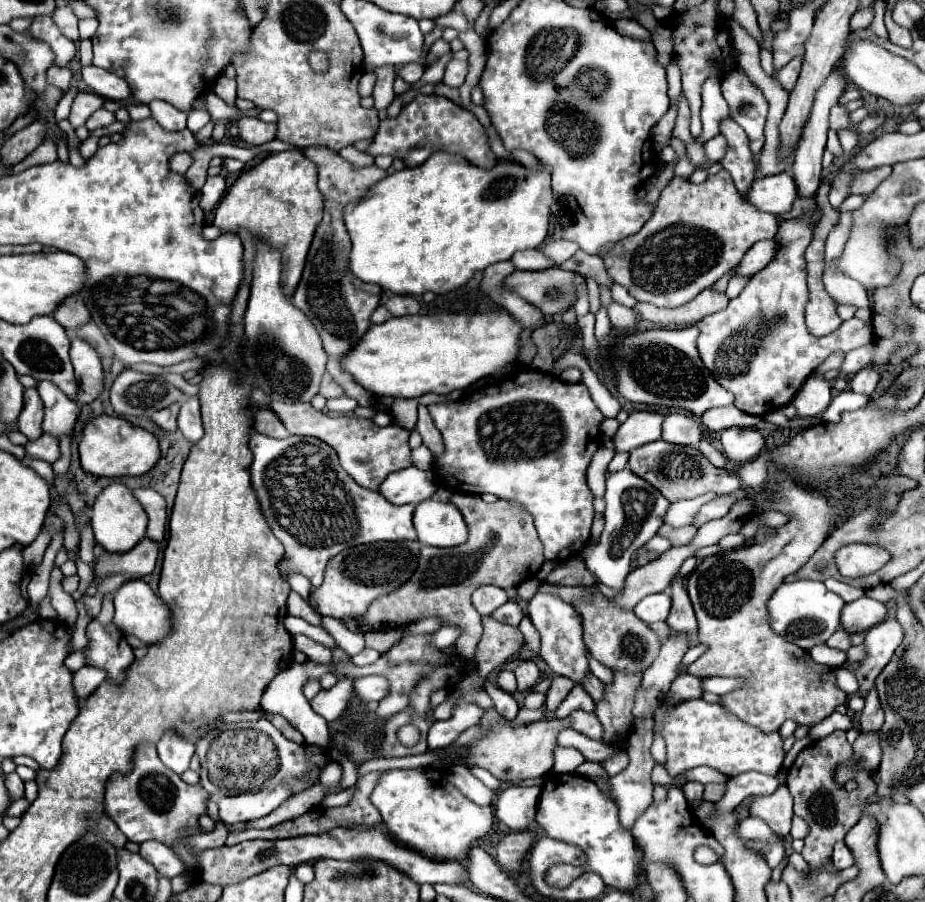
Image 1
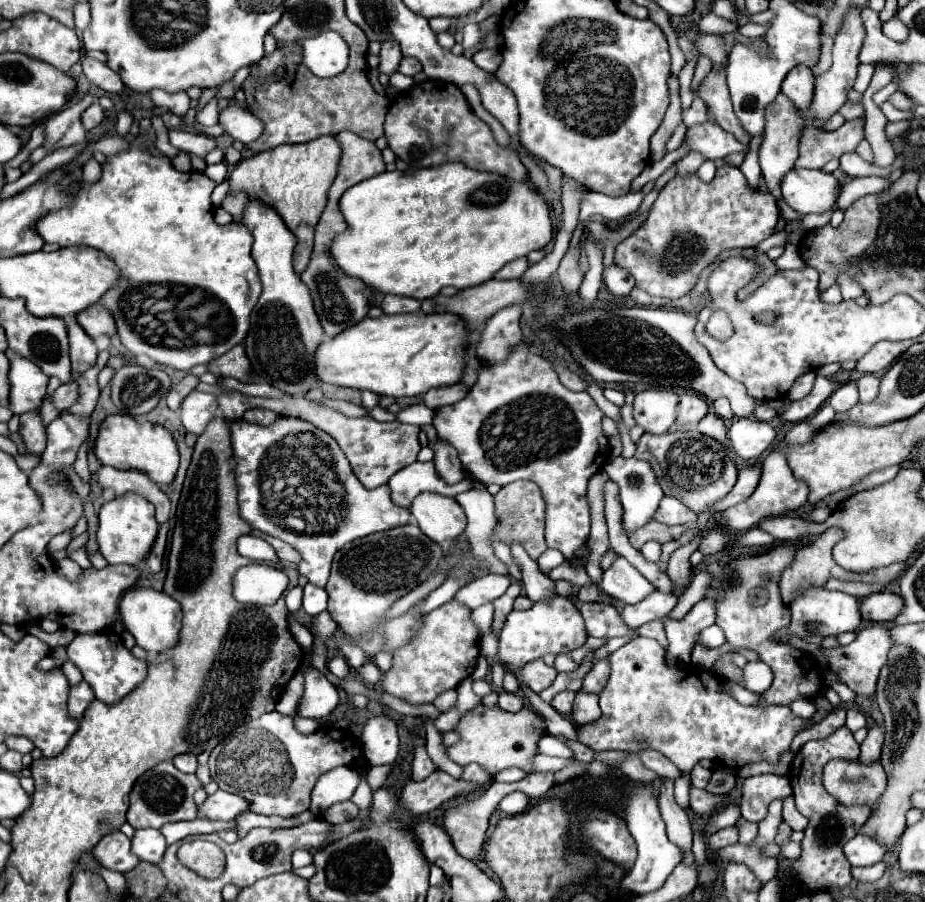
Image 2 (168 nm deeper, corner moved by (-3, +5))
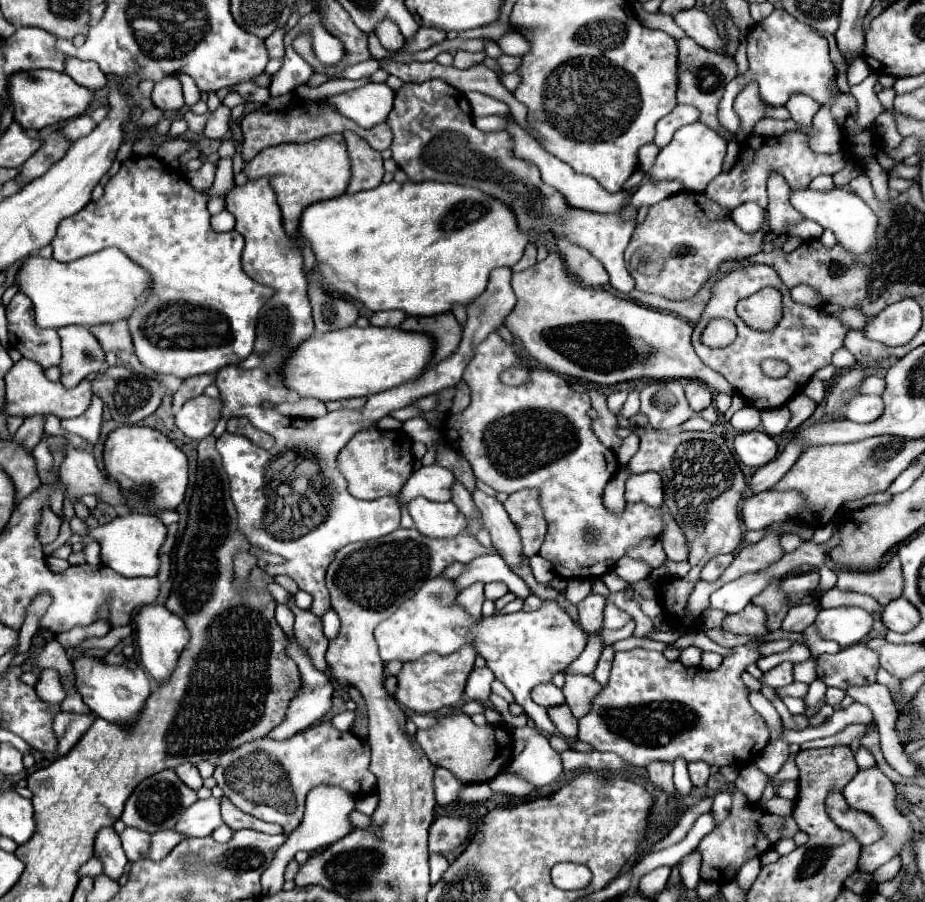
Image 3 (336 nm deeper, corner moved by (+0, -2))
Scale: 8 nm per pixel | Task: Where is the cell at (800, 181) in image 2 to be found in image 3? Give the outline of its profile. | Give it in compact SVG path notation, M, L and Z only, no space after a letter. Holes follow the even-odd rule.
M834 187L830 191L816 191L816 189L798 189L790 193L790 203L794 205L794 209L804 215L806 219L812 219L816 223L820 223L824 229L832 229L838 243L852 251L852 253L864 253L868 249L872 249L872 245L876 243L876 225L878 225L878 217L874 215L874 211L852 191L846 191L842 187Z

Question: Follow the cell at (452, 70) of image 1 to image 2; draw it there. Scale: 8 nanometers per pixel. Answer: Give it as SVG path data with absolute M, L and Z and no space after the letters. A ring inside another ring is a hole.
M481 50L481 52L477 52L473 56L473 60L475 60L475 64L479 68L483 68L485 72L493 74L499 68L499 64L501 64L503 54L501 54L501 50Z

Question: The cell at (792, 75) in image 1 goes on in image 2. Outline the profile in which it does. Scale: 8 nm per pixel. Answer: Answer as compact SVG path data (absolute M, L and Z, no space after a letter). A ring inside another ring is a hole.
M807 66L793 68L783 82L783 94L799 110L807 110L811 106L813 90L815 90L815 76L811 74L811 70Z

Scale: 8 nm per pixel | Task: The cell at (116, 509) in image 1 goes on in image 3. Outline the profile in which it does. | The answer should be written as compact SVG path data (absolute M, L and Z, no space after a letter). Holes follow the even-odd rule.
M128 513L116 517L98 529L90 529L90 535L100 543L100 561L126 577L156 577L158 573L158 549L166 539L166 525L150 513Z

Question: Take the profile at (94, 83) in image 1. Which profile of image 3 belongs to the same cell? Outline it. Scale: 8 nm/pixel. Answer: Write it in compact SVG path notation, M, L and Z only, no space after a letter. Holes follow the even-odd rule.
M68 57L66 59L66 73L78 85L82 85L90 91L98 91L108 83L106 75L100 71L98 63L94 63L94 61L82 61L82 59L76 59L76 57Z

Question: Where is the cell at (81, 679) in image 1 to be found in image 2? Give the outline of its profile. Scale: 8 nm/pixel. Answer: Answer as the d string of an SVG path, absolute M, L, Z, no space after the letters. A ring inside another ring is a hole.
M81 682L81 684L73 686L69 692L69 702L67 702L69 716L75 720L81 720L85 710L91 706L93 700L95 700L95 696L93 696L93 690L89 688L89 684Z

